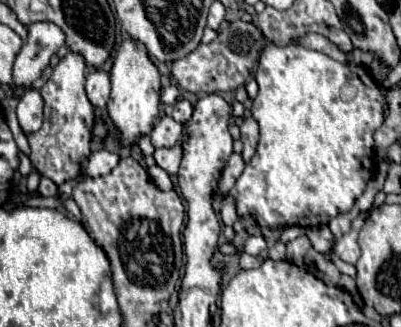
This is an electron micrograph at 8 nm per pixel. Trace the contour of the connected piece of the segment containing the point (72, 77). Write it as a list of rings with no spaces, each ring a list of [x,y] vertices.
[[[69,49],[69,53],[53,69],[49,81],[41,87],[41,97],[45,99],[43,127],[37,133],[27,135],[31,147],[29,159],[33,159],[33,167],[57,185],[73,179],[81,171],[83,161],[91,153],[89,145],[95,115],[93,105],[85,93],[85,75],[87,63],[83,55]]]

